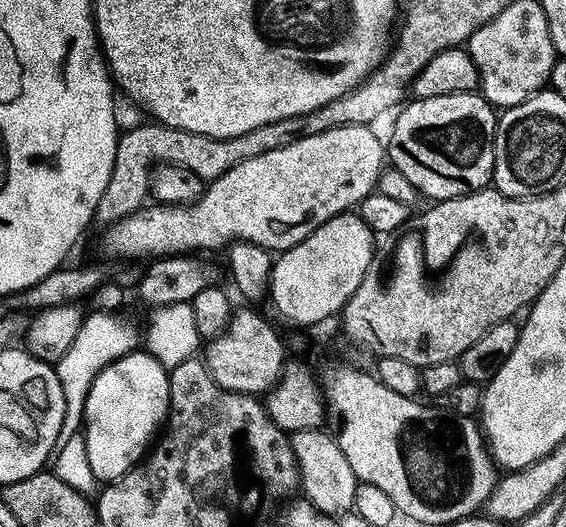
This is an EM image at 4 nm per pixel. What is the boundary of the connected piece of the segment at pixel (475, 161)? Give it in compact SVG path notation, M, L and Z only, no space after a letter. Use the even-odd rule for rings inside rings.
M482 92L417 97L395 115L391 134L385 137L385 157L390 168L401 171L417 187L420 198L428 197L431 203L457 199L492 184L497 113Z

